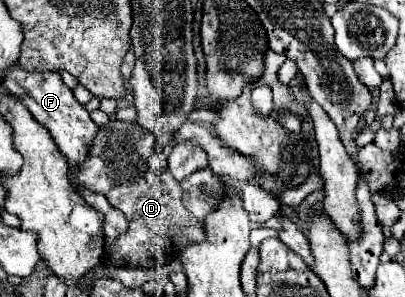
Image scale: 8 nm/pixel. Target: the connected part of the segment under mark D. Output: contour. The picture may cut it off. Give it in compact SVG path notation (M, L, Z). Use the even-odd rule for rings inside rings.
M109 121L105 127L101 127L93 141L93 147L89 149L87 161L77 173L77 183L85 185L91 191L103 193L109 203L113 203L113 207L127 215L129 229L113 243L113 263L117 267L155 268L157 262L153 258L153 245L169 249L173 255L177 255L187 243L205 239L203 223L197 221L195 215L191 215L181 203L181 187L173 179L173 175L169 175L167 155L155 151L155 137L145 133L137 123Z

